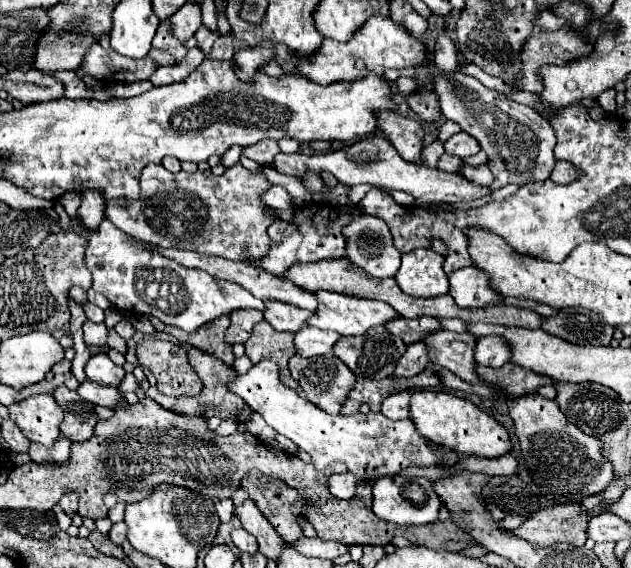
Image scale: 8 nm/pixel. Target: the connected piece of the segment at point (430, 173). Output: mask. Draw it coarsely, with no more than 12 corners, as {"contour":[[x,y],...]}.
{"contour":[[382,136],[324,154],[278,154],[280,174],[408,192],[418,204],[488,196],[460,174],[410,164]]}

